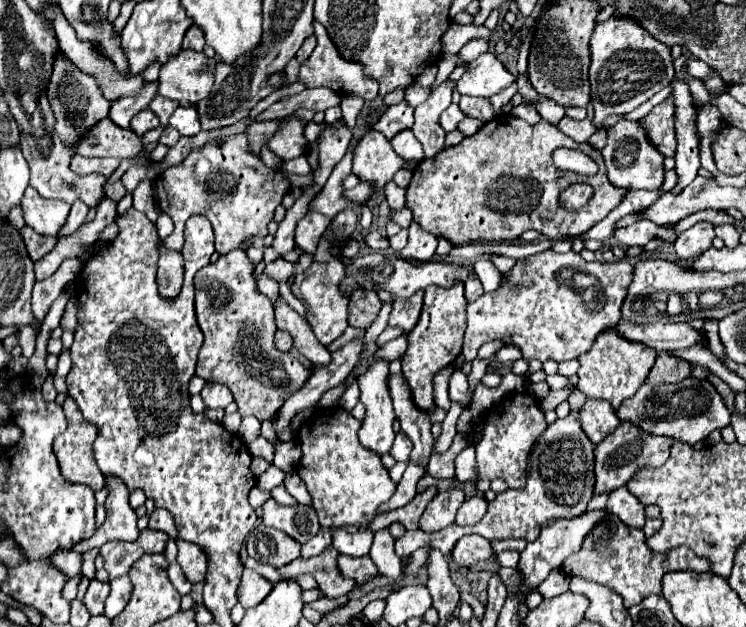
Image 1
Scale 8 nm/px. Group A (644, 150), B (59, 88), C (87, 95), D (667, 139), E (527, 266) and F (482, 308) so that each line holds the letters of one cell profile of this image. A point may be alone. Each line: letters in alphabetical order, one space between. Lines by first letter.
A
B C
D
E F

